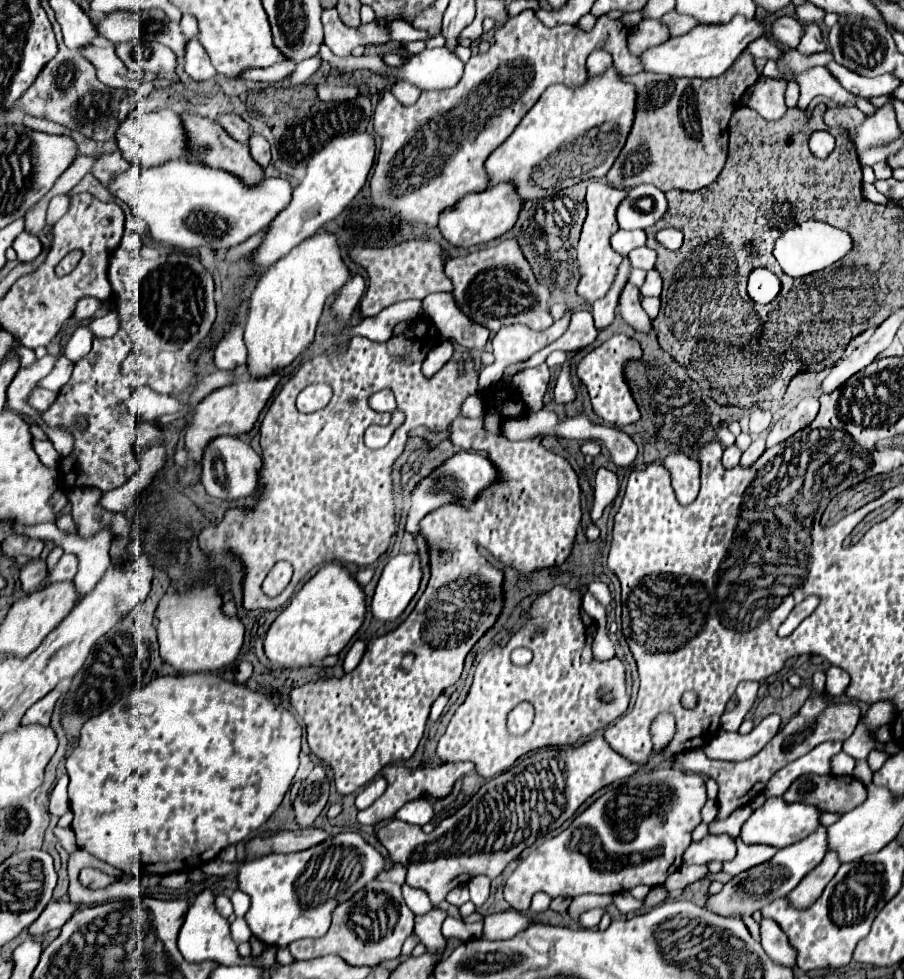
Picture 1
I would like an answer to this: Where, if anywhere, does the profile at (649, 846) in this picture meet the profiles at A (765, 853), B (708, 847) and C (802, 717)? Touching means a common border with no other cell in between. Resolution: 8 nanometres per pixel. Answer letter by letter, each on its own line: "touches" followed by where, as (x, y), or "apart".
A: apart
B: touches (685, 852)
C: touches (690, 771)

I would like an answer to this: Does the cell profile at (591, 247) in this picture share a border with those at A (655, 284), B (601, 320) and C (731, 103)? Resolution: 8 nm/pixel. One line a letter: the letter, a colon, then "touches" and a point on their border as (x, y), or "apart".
A: apart
B: touches (611, 284)
C: touches (616, 187)

